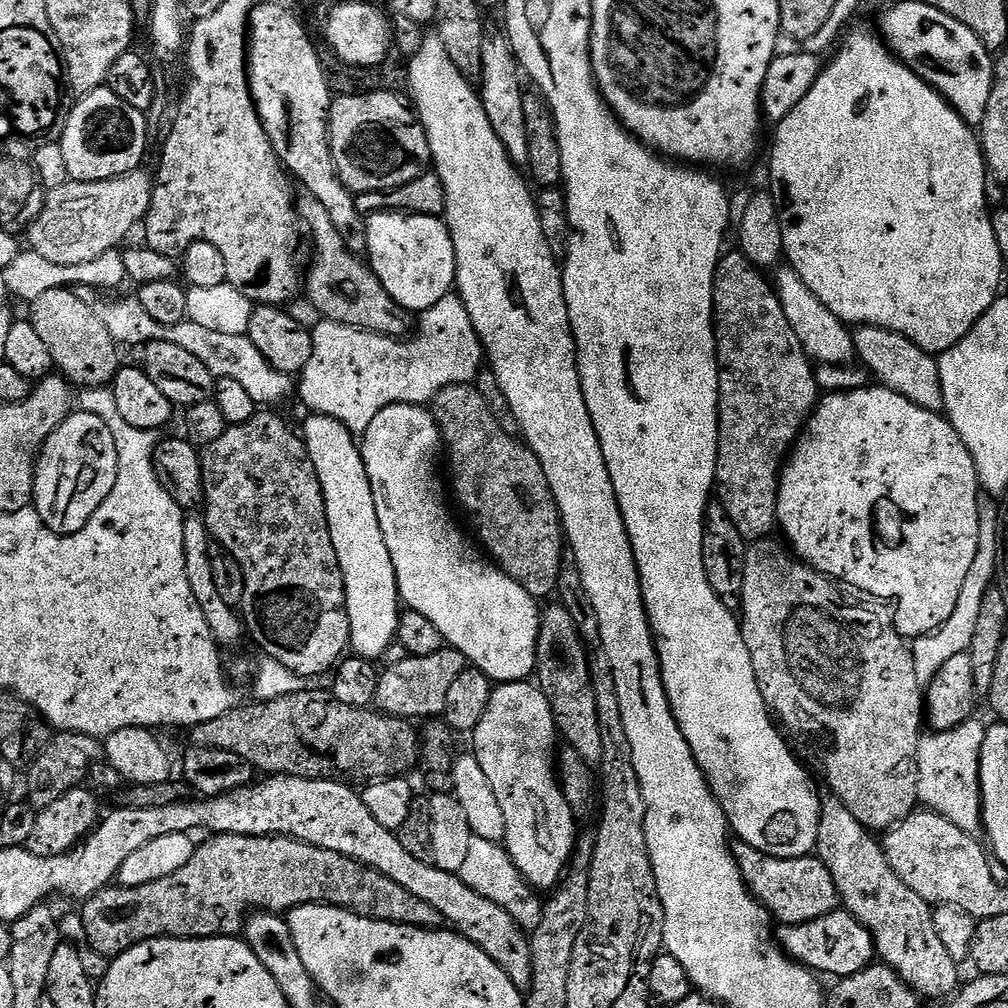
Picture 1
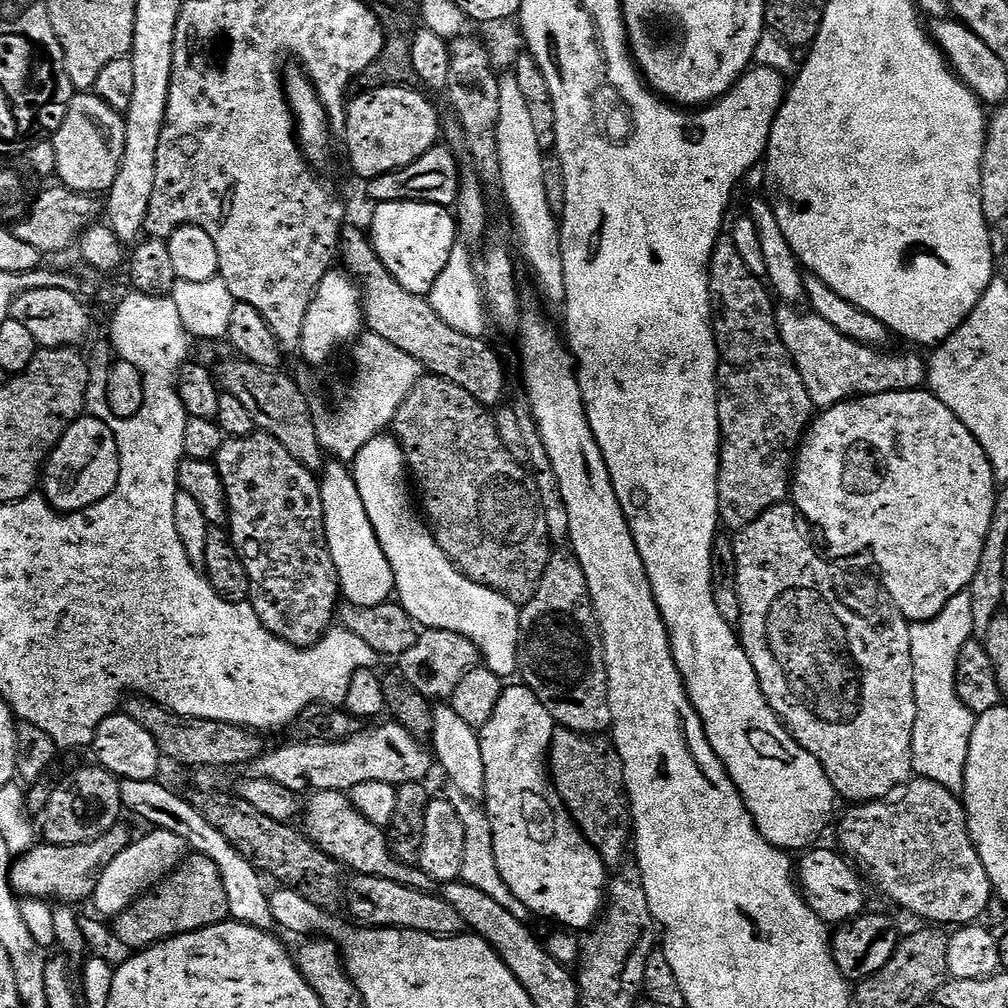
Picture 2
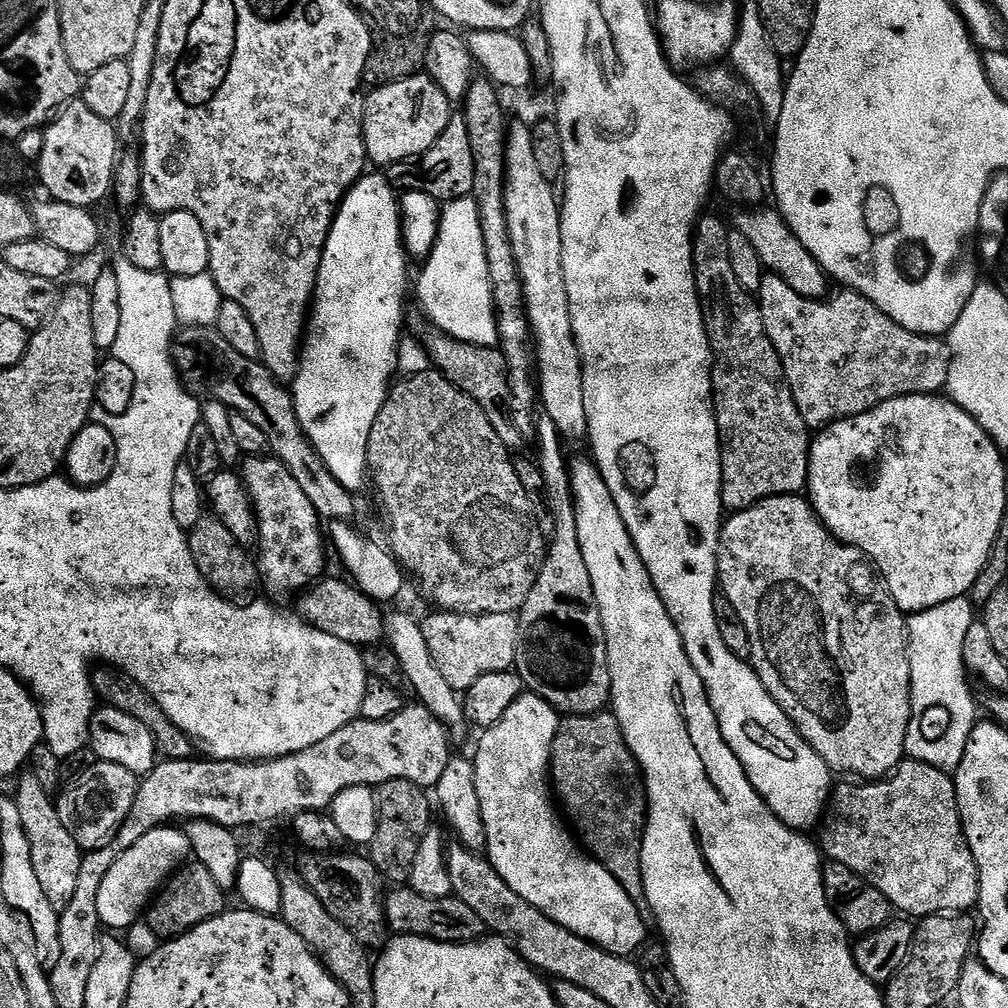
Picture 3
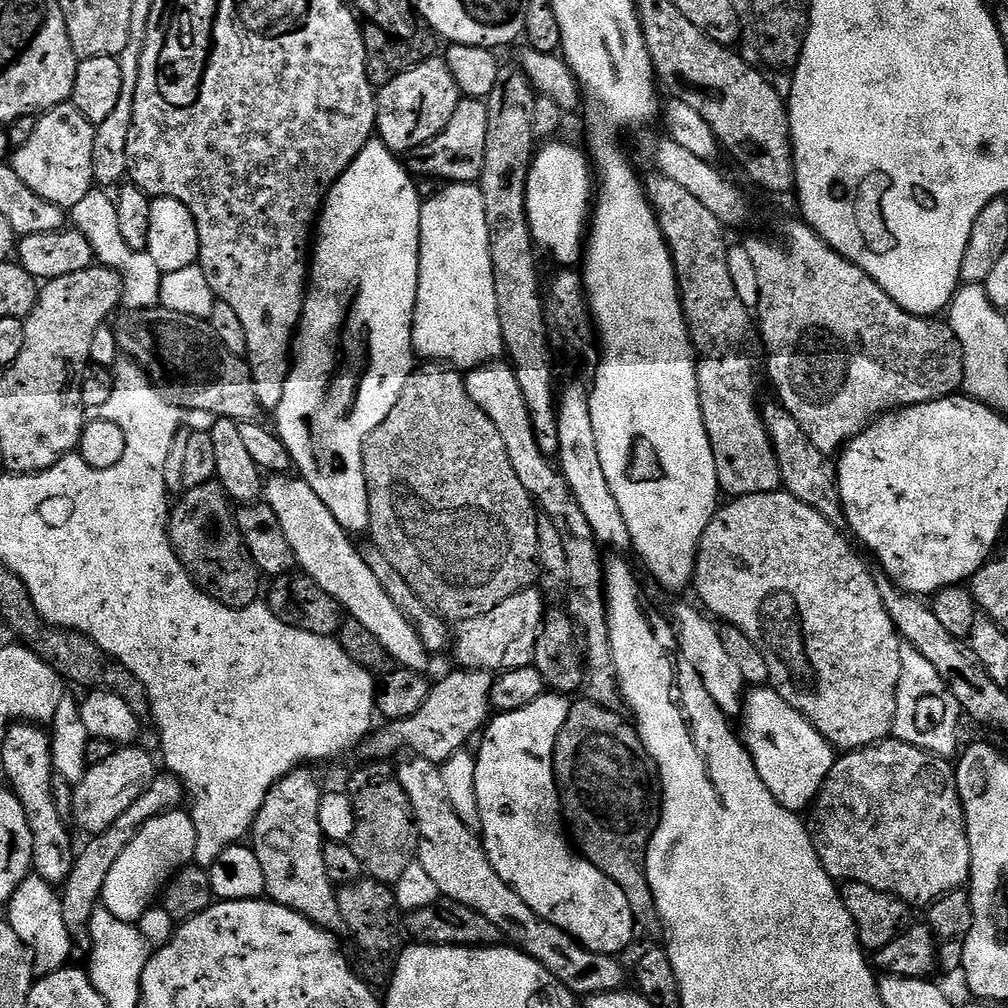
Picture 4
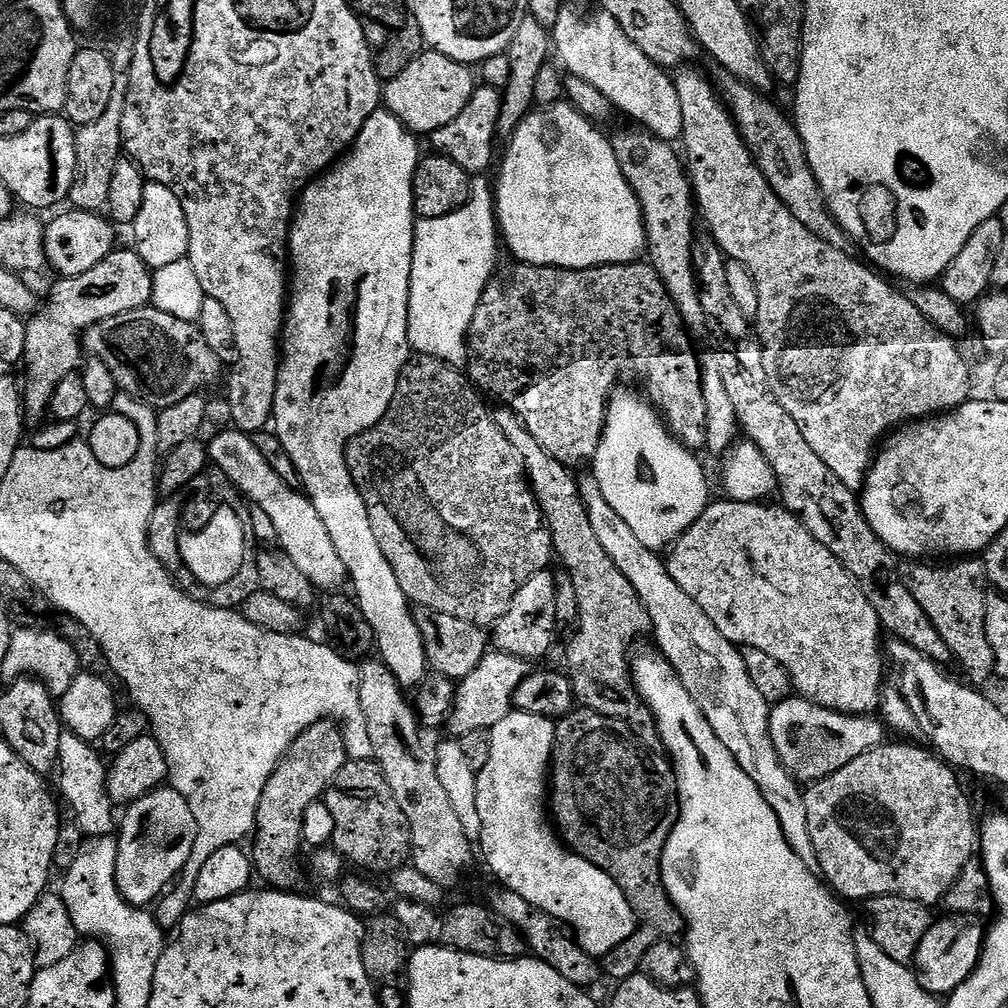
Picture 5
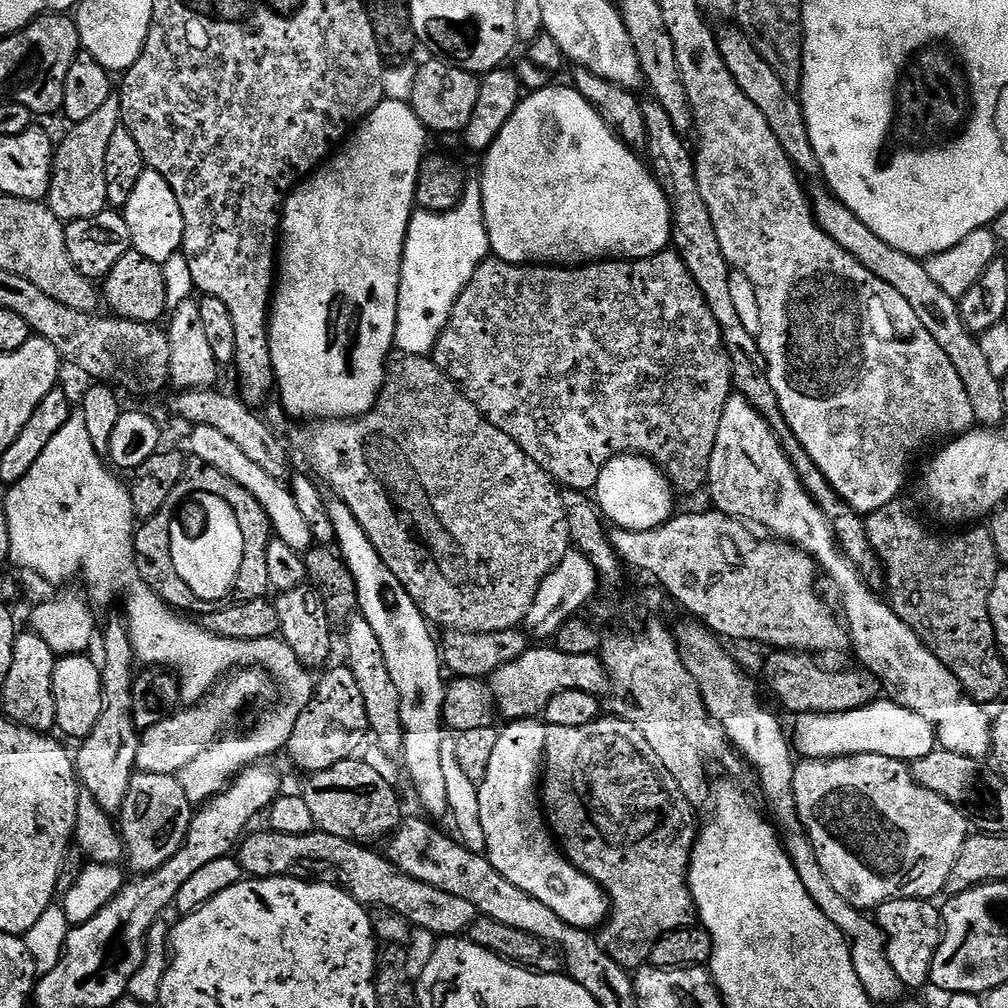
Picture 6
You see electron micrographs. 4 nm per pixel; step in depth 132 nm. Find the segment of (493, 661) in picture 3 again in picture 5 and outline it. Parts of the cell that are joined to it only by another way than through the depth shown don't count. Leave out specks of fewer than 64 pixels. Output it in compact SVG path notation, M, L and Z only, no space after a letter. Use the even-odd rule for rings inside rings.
M545 570L534 574L514 594L514 602L510 602L510 610L502 614L490 632L490 640L495 651L514 654L518 658L535 662L540 660L552 648L552 639L558 631L558 617L555 608L556 577L551 571Z

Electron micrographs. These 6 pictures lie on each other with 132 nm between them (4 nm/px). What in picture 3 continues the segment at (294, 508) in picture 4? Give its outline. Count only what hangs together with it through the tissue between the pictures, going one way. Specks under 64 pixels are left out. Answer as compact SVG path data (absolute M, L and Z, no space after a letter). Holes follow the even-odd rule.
M396 612L393 616L389 615L386 620L386 644L394 654L398 654L398 662L404 671L404 679L407 687L412 687L416 691L415 699L429 708L444 727L450 730L453 741L459 742L464 736L466 729L466 717L461 697L442 678L438 666L434 666L434 658L430 658L430 648L426 646L426 638L422 638L420 620L417 617L407 616L404 612Z

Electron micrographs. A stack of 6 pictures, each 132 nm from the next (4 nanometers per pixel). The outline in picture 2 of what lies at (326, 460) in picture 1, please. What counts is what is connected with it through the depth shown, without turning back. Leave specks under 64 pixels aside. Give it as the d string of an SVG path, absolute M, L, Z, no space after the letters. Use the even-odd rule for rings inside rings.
M344 462L325 463L319 481L326 542L338 570L343 599L354 606L389 603L394 596L396 575L390 570L386 554L382 554L374 526L370 526L370 514L366 514L366 506L362 506L362 494L358 494L351 467Z

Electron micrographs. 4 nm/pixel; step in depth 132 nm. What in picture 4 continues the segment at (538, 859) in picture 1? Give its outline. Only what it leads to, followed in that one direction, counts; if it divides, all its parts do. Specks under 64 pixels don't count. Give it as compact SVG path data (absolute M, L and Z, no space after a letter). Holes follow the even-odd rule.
M549 691L530 702L530 706L522 706L522 710L502 712L489 719L482 732L484 741L480 744L480 753L477 751L474 756L477 766L475 789L481 814L478 832L490 858L490 866L498 870L498 878L509 884L518 898L522 898L522 902L534 910L534 914L570 934L583 948L616 956L631 945L628 943L632 940L632 932L637 931L630 902L615 882L584 859L570 843L560 811L560 791L556 789L554 746L566 718L570 718L572 705L573 701L567 695Z

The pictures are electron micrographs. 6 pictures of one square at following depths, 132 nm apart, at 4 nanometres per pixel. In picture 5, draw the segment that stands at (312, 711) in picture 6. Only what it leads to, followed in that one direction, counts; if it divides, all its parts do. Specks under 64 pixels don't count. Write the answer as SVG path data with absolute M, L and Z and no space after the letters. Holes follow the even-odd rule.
M319 720L314 726L310 726L295 740L288 753L280 759L280 765L270 774L270 782L266 782L266 790L262 790L262 798L258 802L256 811L256 826L251 837L250 855L255 875L265 880L265 885L276 890L296 890L304 880L304 872L300 869L300 848L304 844L302 834L302 822L306 810L317 803L331 788L342 766L348 764L350 757L346 750L343 727L335 720Z

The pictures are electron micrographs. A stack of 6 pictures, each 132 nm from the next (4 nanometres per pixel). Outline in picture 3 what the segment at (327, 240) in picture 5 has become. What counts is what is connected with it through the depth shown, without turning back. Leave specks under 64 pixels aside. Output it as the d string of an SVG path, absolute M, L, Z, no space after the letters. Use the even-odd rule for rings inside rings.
M365 174L361 176L352 185L352 189L344 195L343 202L340 203L339 208L336 210L336 217L332 223L332 229L328 235L328 241L324 247L322 262L318 270L314 303L311 305L310 315L306 320L306 335L302 341L296 378L290 384L292 401L298 414L298 422L306 434L306 438L314 446L314 450L318 450L318 454L322 458L324 465L330 470L330 474L334 474L334 478L338 478L338 482L342 482L342 486L346 491L353 494L359 493L358 490L363 486L364 480L366 484L370 430L382 410L384 399L388 397L390 385L393 383L392 375L395 377L398 372L396 363L398 362L398 350L400 349L400 341L402 339L400 327L404 324L404 295L410 292L410 284L408 288L408 264L410 265L410 257L404 251L404 241L400 239L400 205L397 193L392 185L388 183L387 175L371 176L371 174Z

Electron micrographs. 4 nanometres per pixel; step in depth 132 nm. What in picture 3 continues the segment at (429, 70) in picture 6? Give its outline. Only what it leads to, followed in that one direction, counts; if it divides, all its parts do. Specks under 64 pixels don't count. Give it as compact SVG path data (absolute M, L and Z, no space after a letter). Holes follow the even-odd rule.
M426 74L373 87L364 98L364 141L369 161L373 165L387 166L423 156L438 138L442 138L446 126L452 121L452 108L453 101L448 100Z

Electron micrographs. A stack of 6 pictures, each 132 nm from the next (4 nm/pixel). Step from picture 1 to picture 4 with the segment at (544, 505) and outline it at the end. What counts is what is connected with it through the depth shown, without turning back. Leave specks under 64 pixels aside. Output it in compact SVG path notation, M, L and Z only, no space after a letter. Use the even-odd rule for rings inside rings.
M448 366L417 367L408 377L386 422L364 438L364 473L370 502L371 543L386 554L410 589L447 622L490 614L498 602L533 587L541 579L538 509L518 482L498 426L470 398L464 376Z

